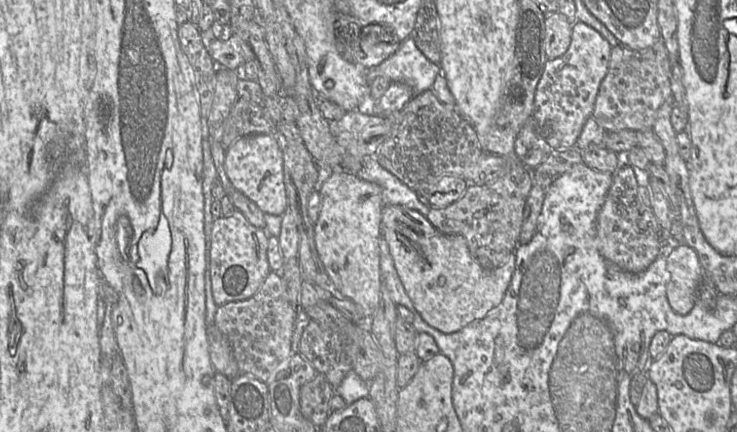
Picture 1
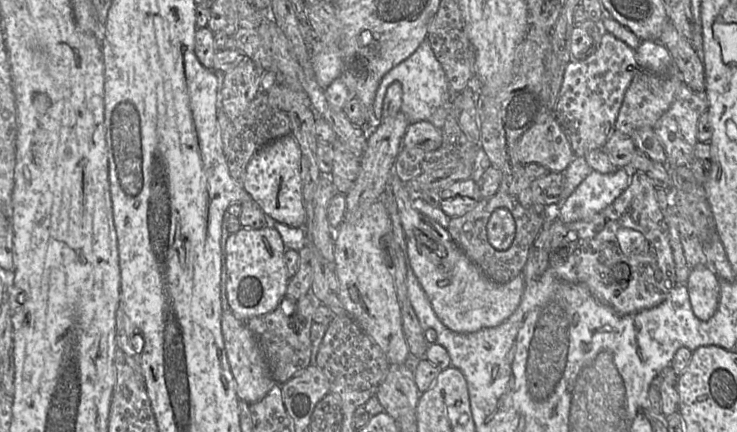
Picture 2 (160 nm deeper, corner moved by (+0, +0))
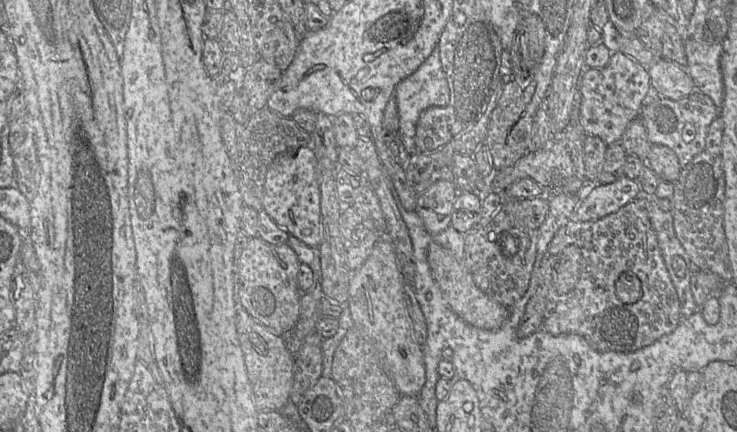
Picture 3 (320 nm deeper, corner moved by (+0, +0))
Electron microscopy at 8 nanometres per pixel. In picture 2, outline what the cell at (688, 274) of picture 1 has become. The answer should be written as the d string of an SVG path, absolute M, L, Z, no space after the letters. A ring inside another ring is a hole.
M705 266L690 270L686 283L689 301L695 317L709 320L716 312L719 300L719 279Z

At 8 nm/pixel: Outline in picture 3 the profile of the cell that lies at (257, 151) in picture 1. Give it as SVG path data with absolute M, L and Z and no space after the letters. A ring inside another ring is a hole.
M311 146L285 152L271 162L265 178L263 210L290 235L312 247L318 247L322 240L320 200L317 158Z

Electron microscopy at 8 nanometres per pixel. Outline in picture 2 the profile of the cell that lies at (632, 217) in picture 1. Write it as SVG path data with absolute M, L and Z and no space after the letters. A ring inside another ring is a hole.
M632 172L629 186L615 201L590 219L564 223L555 219L550 225L550 269L558 278L588 288L602 305L619 315L631 315L657 307L676 286L675 266L663 211L656 200L656 188L646 173ZM619 263L630 267L627 281L617 281L613 268Z

